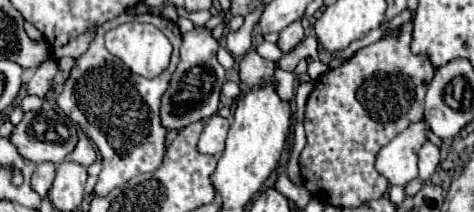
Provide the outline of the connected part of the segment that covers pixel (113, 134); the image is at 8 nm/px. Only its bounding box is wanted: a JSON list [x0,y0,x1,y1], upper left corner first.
[58,22,182,196]

